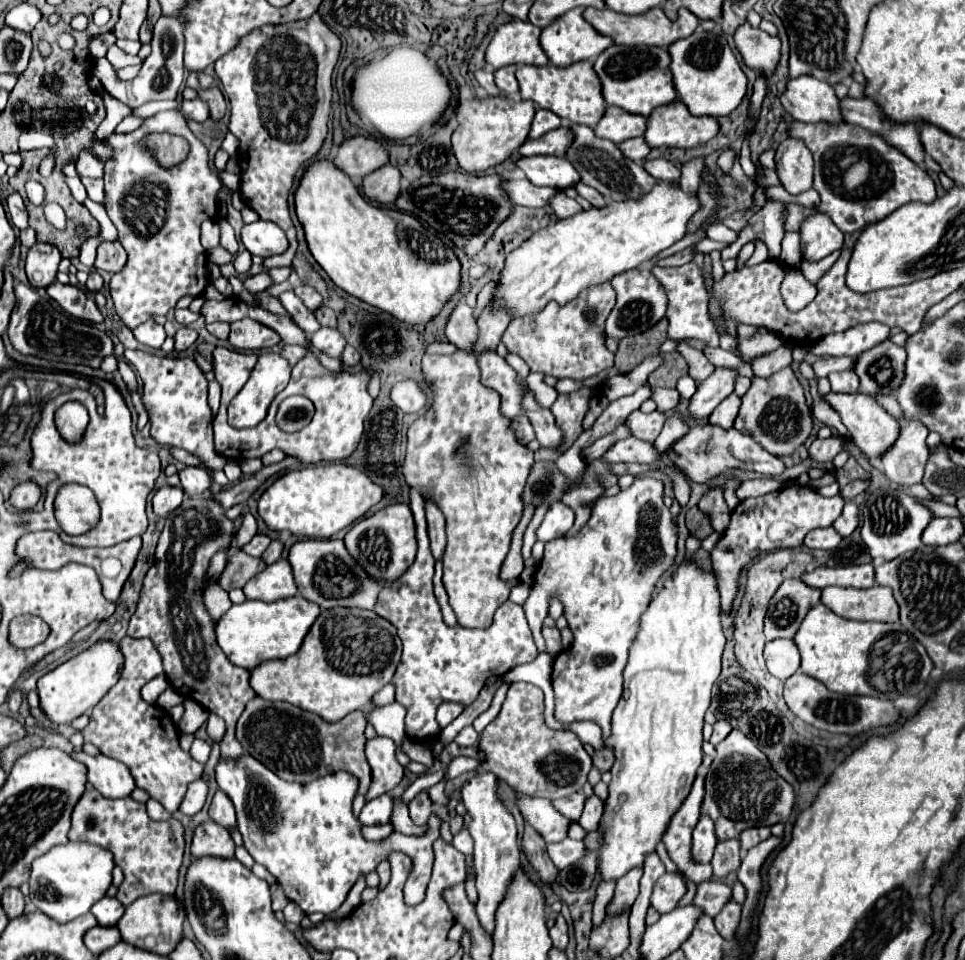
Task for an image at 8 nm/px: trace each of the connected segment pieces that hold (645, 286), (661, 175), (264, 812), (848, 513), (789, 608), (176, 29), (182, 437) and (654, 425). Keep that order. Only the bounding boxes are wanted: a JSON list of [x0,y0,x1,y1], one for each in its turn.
[[605,267,667,341],[643,157,681,183],[217,753,441,915],[833,501,859,537],[765,579,821,639],[93,15,185,109],[123,351,225,469],[625,409,665,443]]

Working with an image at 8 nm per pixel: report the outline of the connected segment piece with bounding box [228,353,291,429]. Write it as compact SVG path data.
M263 353L259 355L259 361L249 377L249 381L245 383L245 387L237 393L237 397L229 403L228 406L228 422L231 426L242 429L257 426L267 415L267 409L273 401L273 397L285 389L285 385L289 383L291 377L291 365L287 363L285 357L281 357L279 353Z

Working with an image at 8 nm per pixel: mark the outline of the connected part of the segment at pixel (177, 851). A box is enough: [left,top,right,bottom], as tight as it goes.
[69,789,185,907]

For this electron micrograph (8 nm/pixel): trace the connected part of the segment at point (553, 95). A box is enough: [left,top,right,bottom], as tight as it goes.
[517,61,605,125]

